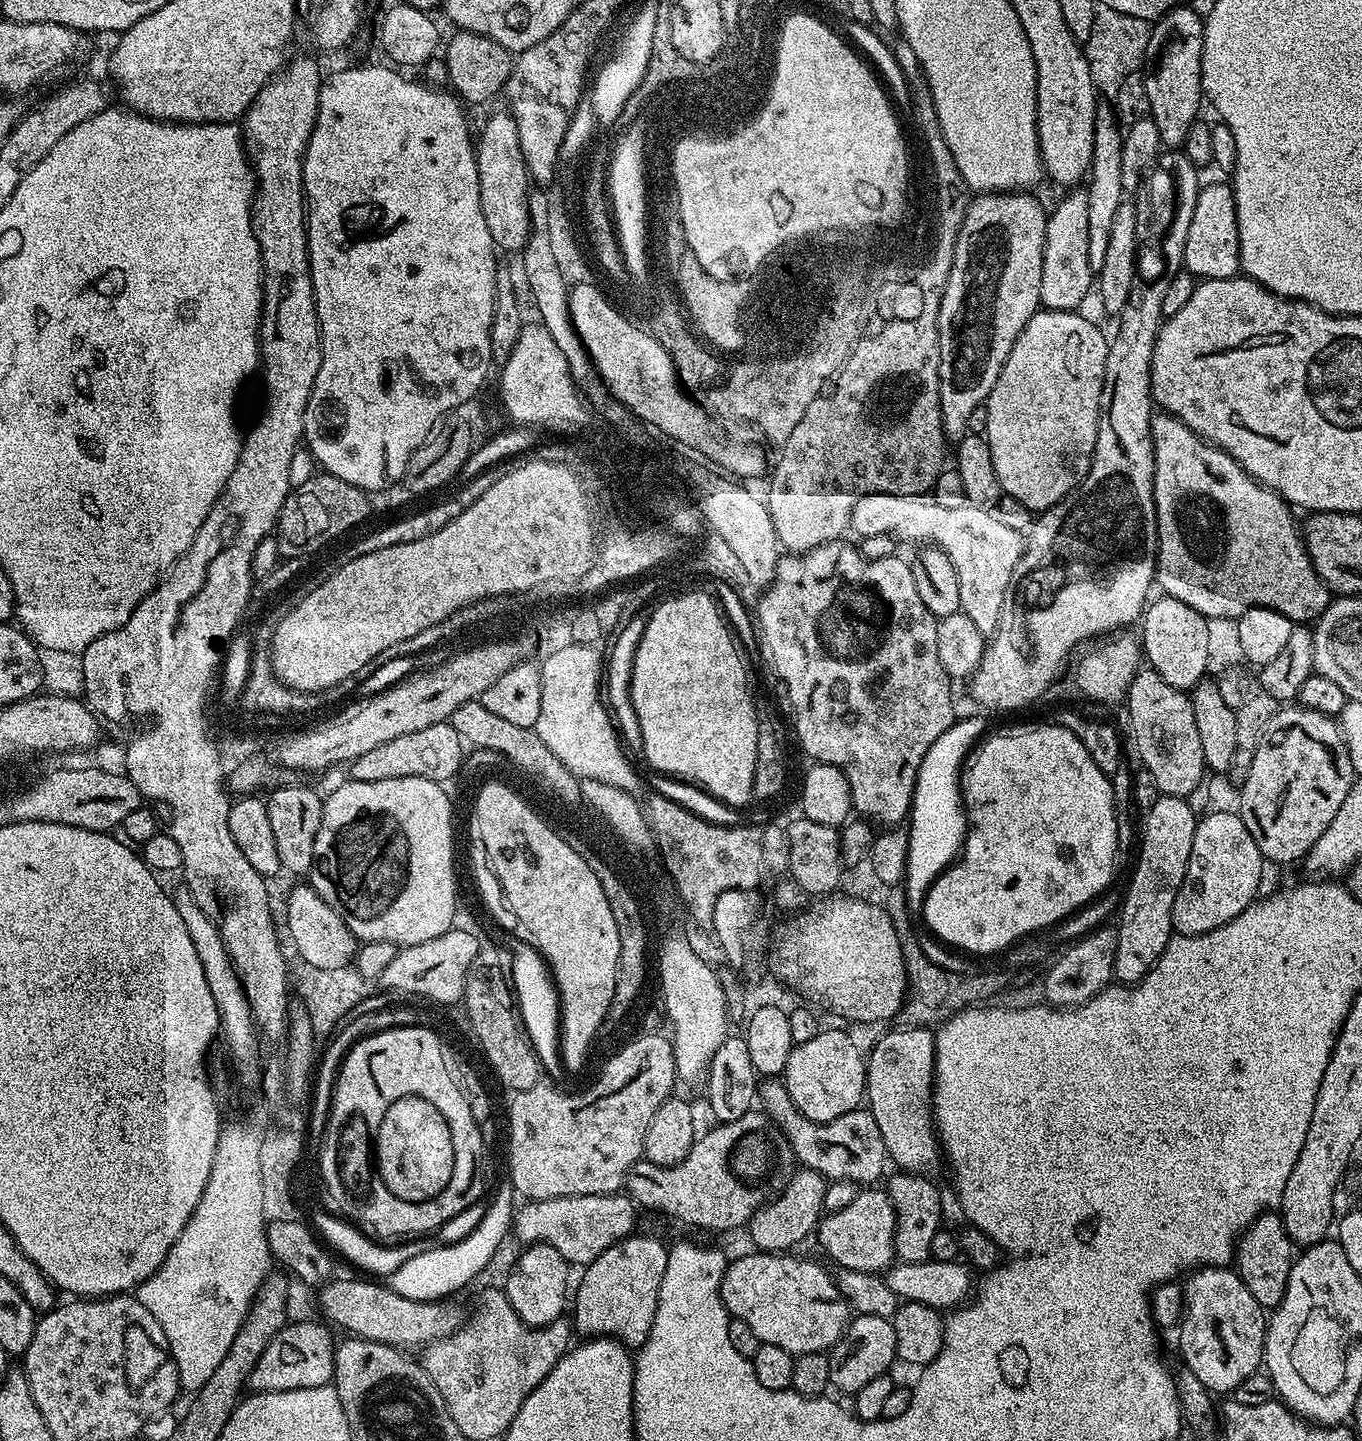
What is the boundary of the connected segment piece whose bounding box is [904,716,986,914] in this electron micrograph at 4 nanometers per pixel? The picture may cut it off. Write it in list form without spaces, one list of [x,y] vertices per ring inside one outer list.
[[[978,716],[957,720],[942,732],[937,741],[931,743],[920,763],[908,816],[909,848],[904,889],[909,913],[916,914],[923,909],[924,899],[933,881],[959,855],[963,847],[967,833],[967,815],[963,807],[960,773],[969,752],[985,735],[985,728],[985,720]]]

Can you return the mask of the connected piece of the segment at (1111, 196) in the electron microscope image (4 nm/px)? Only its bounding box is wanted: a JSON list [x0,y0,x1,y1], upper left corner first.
[1086,106,1126,274]

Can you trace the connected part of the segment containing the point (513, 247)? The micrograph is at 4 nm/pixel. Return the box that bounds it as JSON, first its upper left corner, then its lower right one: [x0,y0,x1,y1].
[474,111,532,253]

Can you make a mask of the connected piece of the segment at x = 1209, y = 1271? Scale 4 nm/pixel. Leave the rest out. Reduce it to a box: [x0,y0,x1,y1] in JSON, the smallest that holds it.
[1178,1266,1268,1393]

